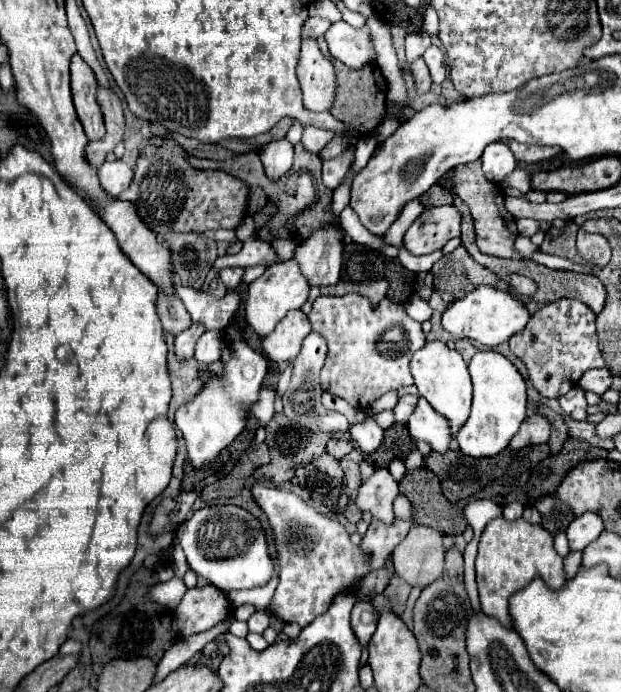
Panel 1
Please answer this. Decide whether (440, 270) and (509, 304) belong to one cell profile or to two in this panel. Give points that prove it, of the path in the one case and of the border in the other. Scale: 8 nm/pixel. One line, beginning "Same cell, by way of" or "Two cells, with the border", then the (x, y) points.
Two cells, with the border (448, 306), (455, 301), (464, 299), (481, 285), (493, 286), (505, 291), (510, 290)

